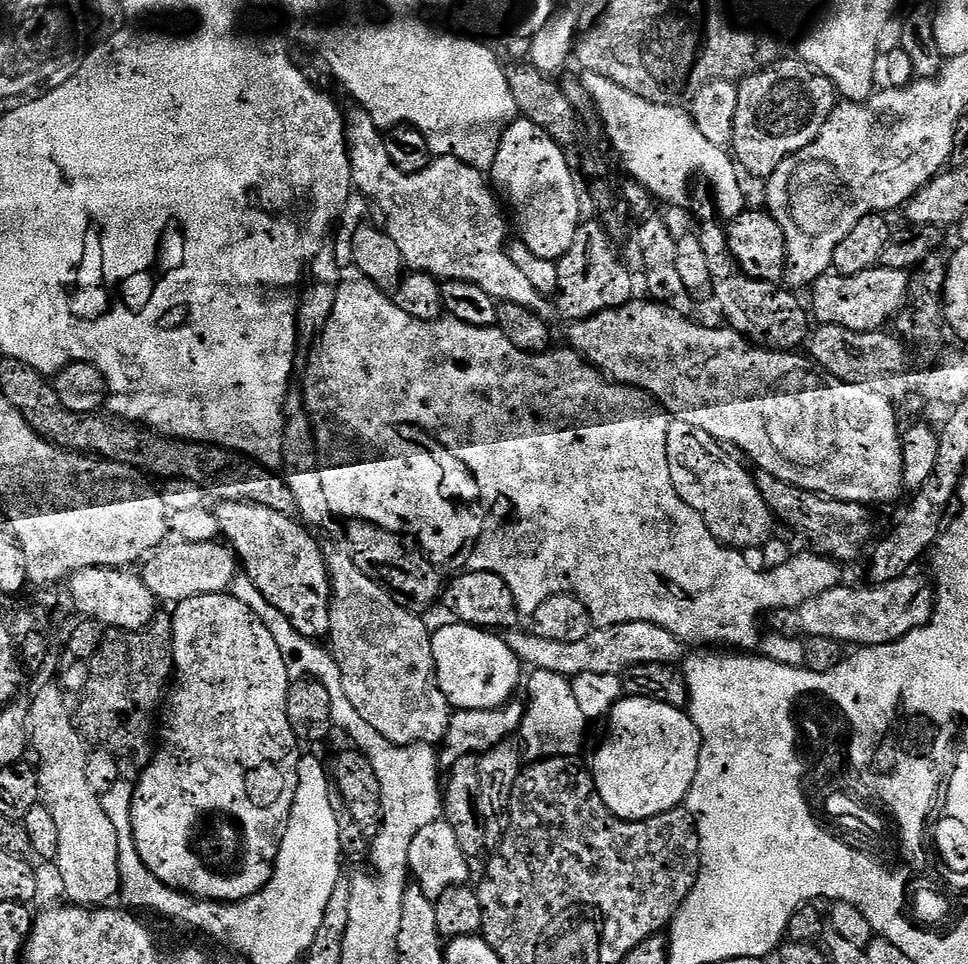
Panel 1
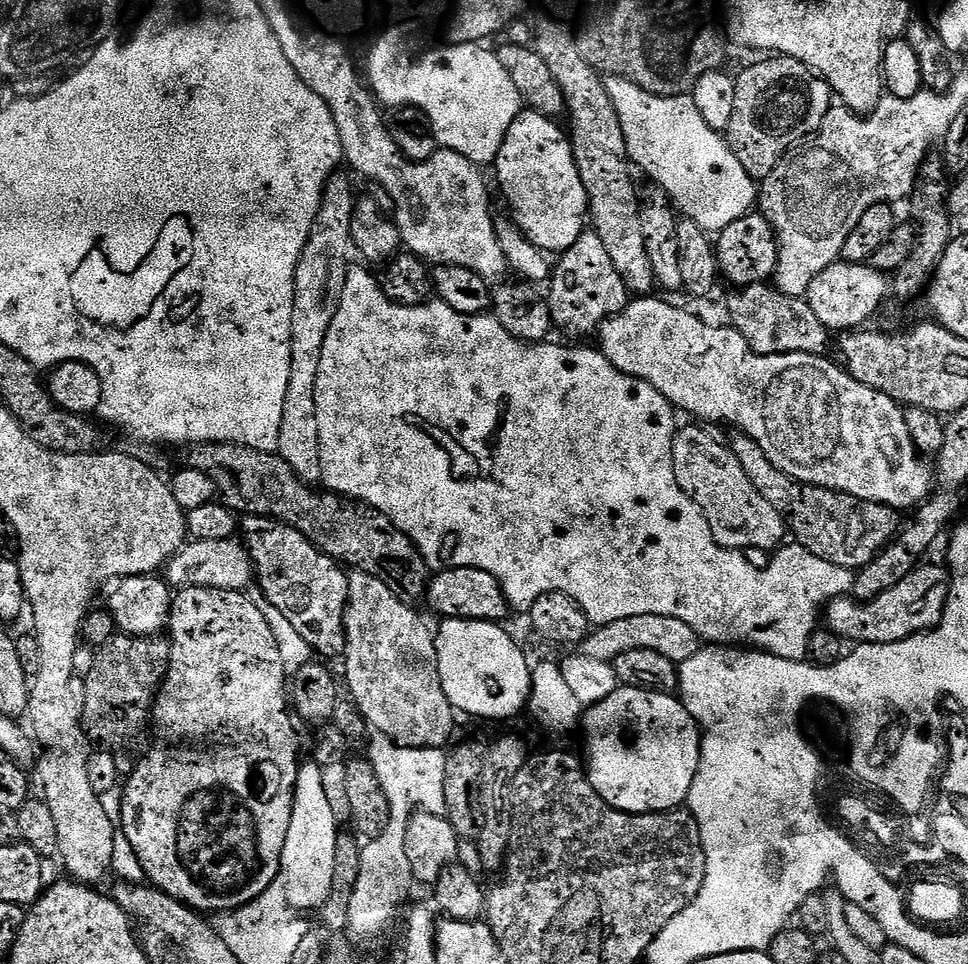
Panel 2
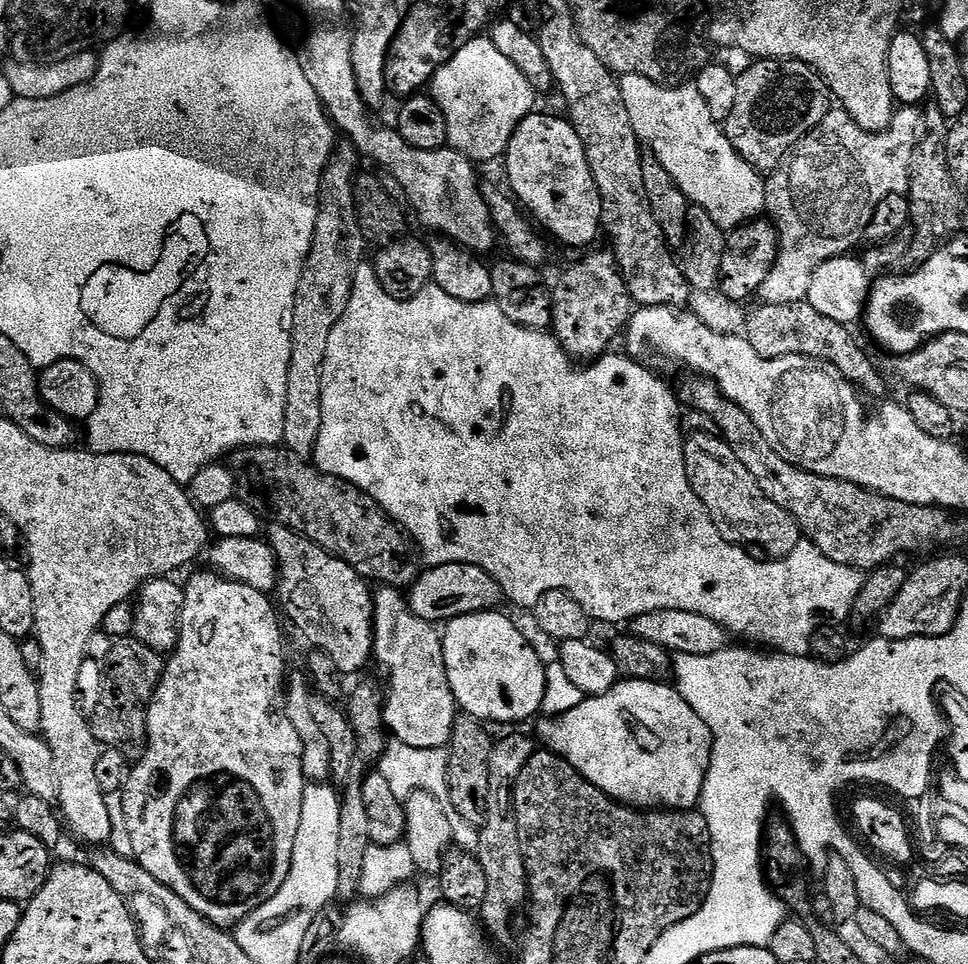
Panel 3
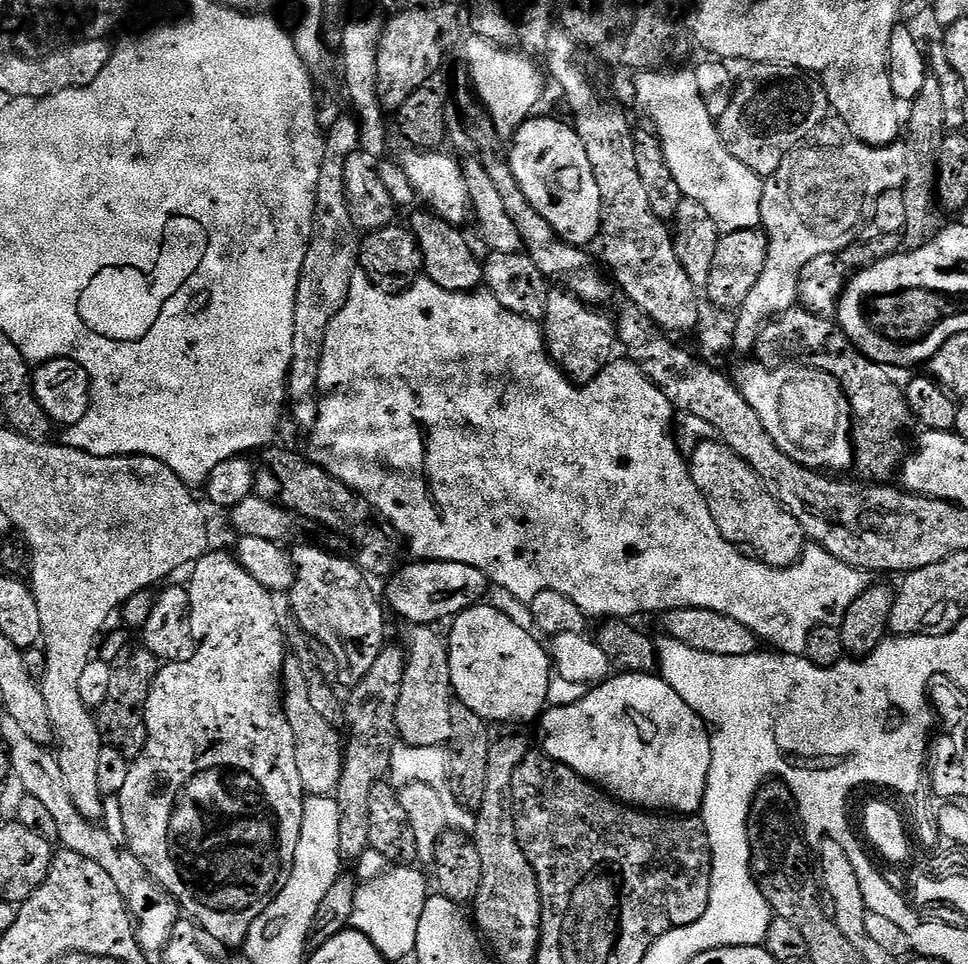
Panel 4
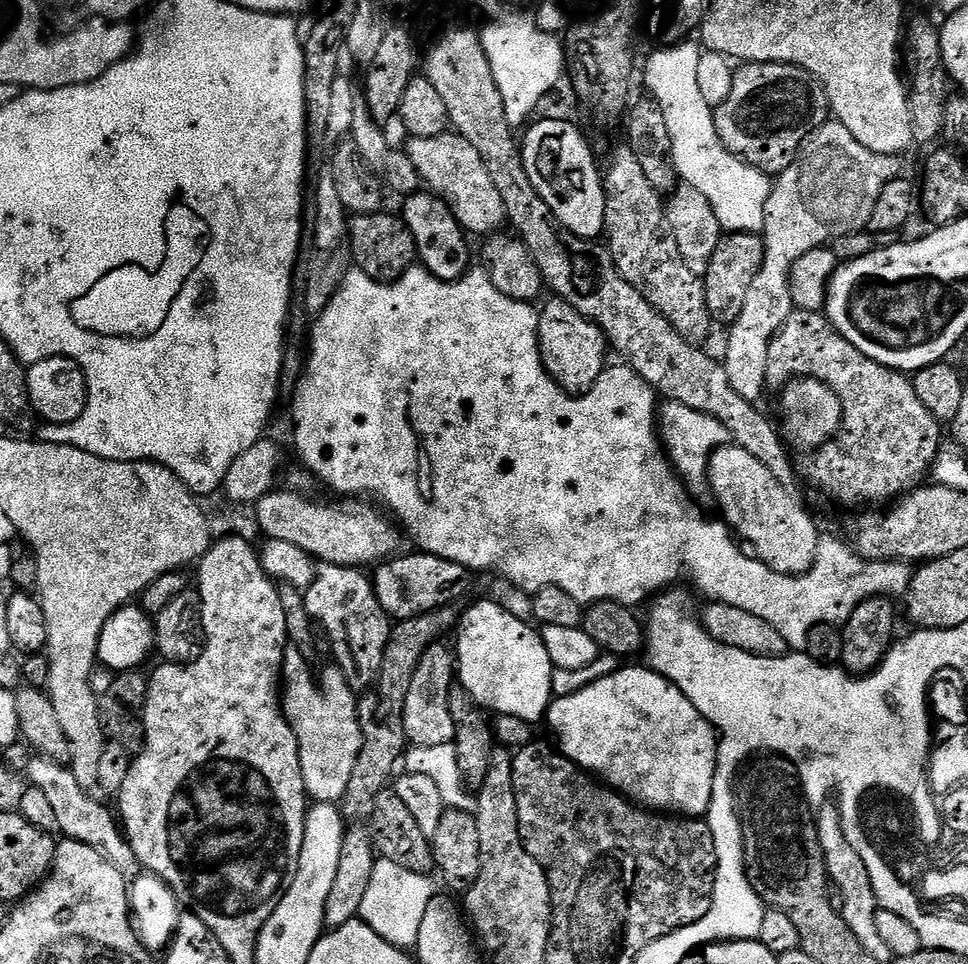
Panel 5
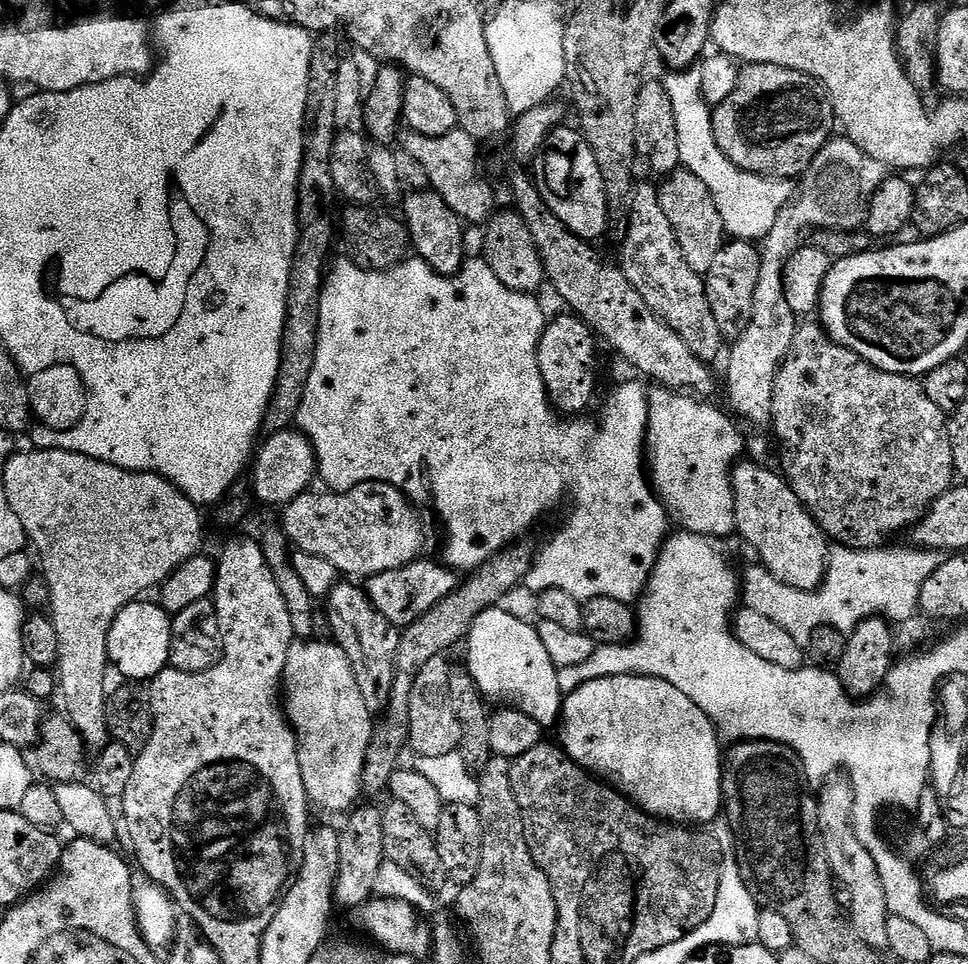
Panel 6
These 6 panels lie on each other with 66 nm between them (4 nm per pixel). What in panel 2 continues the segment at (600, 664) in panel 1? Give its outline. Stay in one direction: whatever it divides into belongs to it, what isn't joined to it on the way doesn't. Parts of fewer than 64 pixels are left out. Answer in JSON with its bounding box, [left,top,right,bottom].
[582,614,701,666]

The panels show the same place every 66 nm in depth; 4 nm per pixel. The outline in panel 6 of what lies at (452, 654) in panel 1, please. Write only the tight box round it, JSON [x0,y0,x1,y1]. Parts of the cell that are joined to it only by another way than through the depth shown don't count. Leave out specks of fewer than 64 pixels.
[466,606,562,729]

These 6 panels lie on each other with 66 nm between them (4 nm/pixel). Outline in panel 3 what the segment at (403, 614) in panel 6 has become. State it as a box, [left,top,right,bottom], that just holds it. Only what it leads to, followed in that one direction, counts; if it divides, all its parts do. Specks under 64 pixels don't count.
[406,564,506,622]

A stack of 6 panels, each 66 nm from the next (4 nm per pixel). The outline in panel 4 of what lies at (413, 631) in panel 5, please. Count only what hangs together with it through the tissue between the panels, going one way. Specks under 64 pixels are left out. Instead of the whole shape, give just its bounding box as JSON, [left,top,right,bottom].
[335,646,408,861]

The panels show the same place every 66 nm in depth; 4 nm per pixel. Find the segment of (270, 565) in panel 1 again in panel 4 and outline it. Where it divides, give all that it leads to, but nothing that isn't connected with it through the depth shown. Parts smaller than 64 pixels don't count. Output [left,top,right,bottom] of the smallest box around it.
[286,544,386,690]

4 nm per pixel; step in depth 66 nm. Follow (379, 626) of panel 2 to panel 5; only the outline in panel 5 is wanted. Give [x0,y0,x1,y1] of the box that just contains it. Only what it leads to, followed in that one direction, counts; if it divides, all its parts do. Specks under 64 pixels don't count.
[404,643,456,748]

